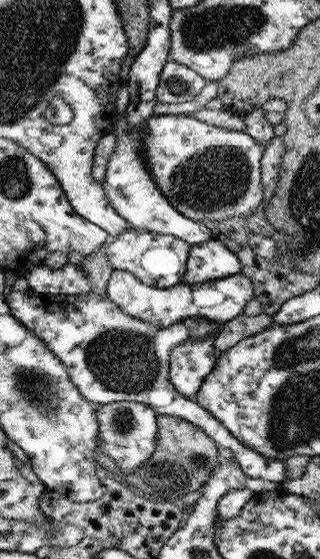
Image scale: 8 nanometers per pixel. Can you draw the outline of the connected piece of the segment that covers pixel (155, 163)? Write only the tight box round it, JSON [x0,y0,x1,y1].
[143,115,266,222]

